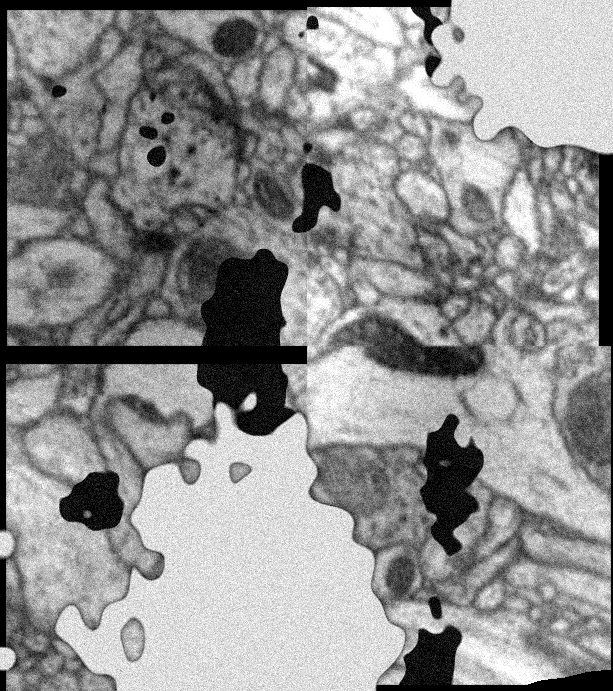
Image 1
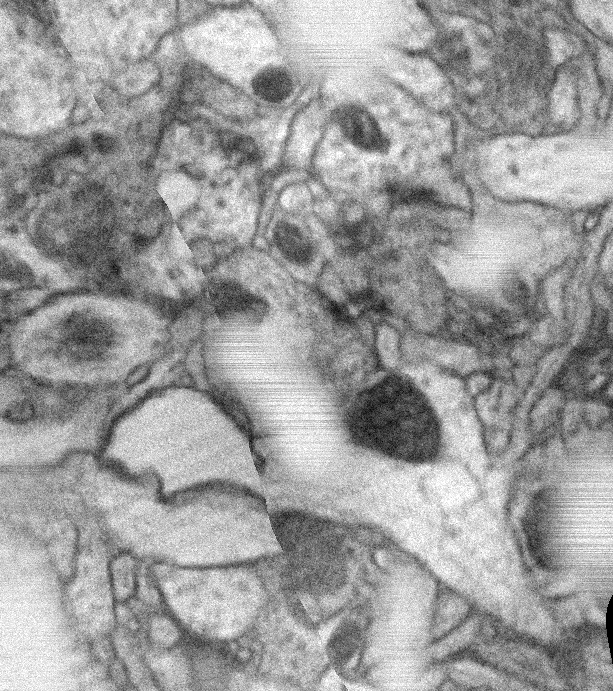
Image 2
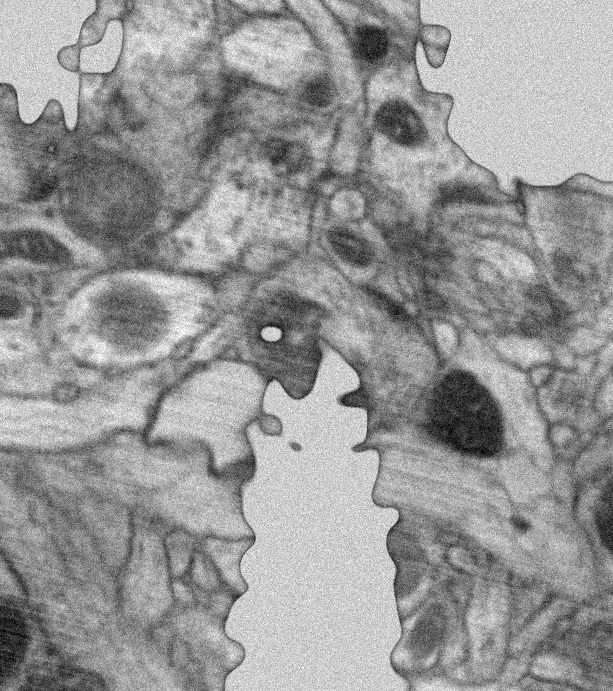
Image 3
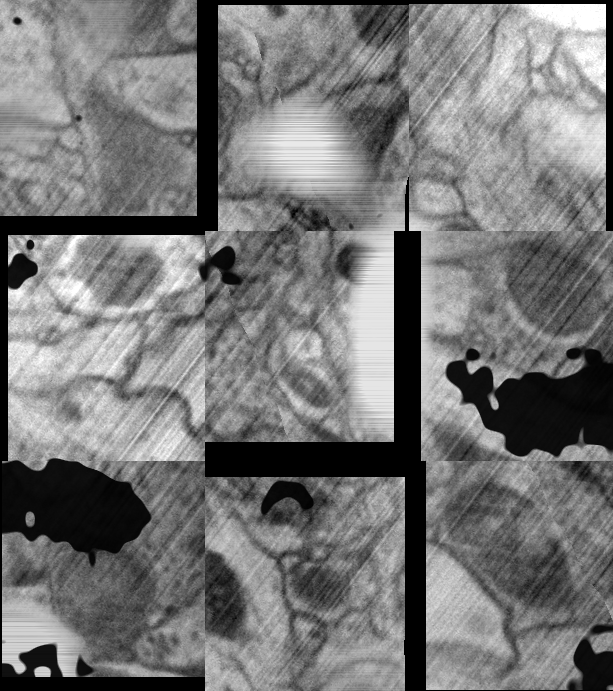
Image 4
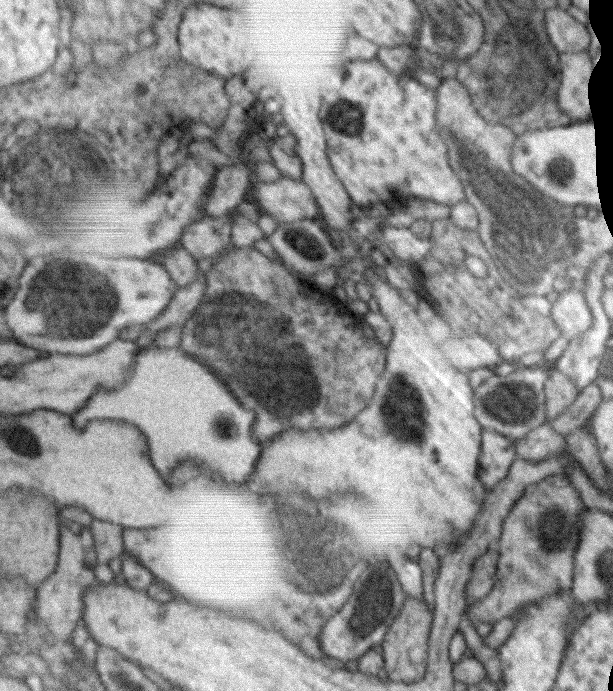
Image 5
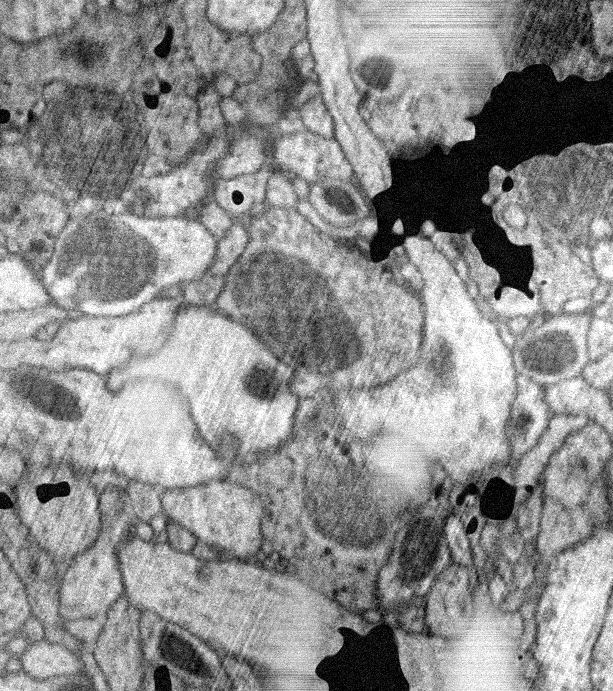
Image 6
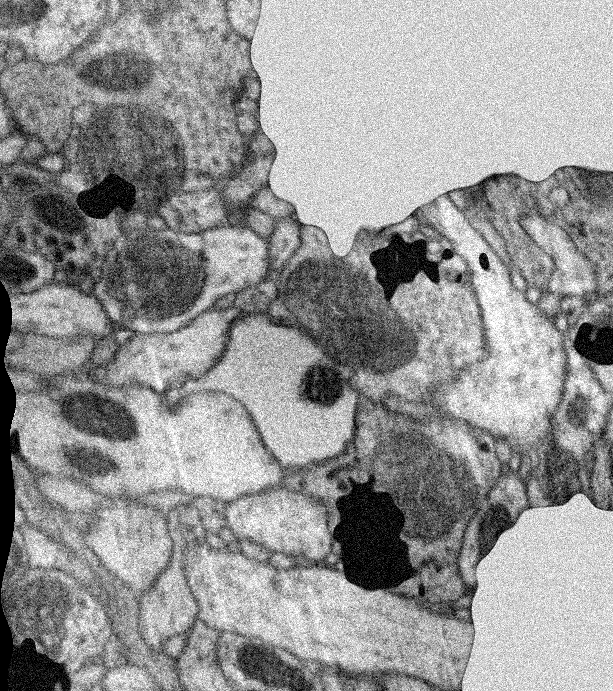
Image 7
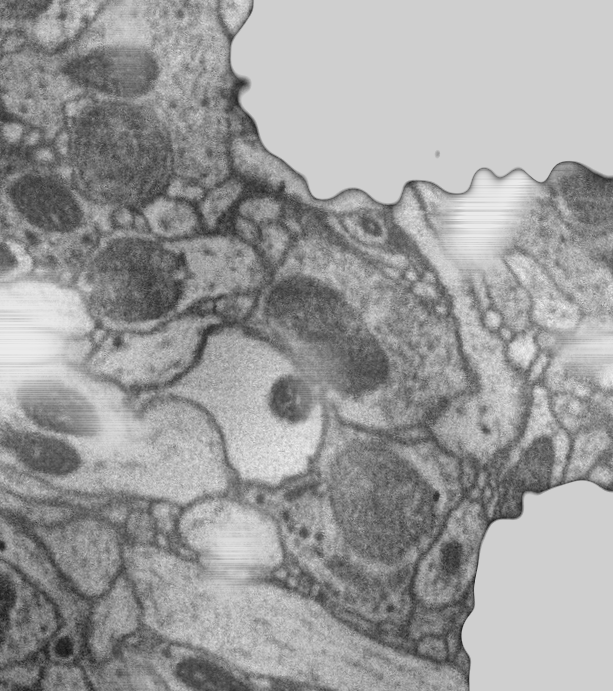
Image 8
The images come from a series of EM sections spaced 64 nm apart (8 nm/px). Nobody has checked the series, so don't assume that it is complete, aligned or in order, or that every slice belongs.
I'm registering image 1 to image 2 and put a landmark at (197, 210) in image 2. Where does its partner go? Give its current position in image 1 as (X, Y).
(175, 175)

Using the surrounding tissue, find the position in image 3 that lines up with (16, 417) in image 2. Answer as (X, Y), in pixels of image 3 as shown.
(62, 399)

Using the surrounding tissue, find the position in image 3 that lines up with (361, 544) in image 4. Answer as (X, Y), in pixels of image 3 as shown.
(610, 351)

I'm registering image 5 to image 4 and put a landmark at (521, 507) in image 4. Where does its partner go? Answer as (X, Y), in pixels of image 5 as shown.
(263, 310)

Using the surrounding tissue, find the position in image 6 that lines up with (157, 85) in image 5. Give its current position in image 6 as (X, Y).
(186, 44)

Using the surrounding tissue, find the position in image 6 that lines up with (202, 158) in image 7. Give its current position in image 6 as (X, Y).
(165, 145)

